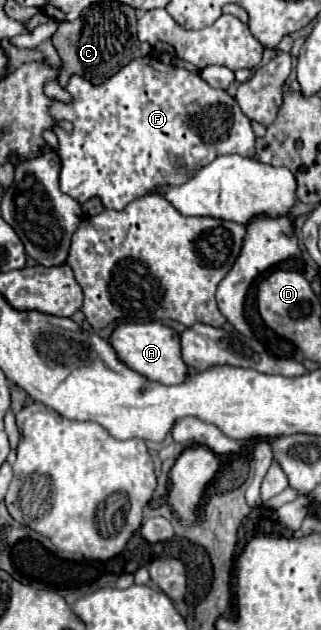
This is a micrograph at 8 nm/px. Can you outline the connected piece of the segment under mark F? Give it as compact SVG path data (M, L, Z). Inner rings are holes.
M154 57L132 59L116 75L96 87L72 75L64 89L70 93L72 101L62 103L52 99L48 111L54 121L66 119L74 125L72 135L58 133L58 125L54 125L52 131L58 137L62 191L78 203L98 197L106 209L120 211L130 201L152 193L158 185L184 183L192 177L188 173L218 155L230 153L230 121L232 153L242 157L254 157L256 153L256 137L250 119L240 111L236 99L222 89L210 87L190 71L164 65ZM196 145L208 147L208 157L204 161L194 161L192 157L184 159L184 165L190 169L184 175L182 153L186 155L186 151Z

